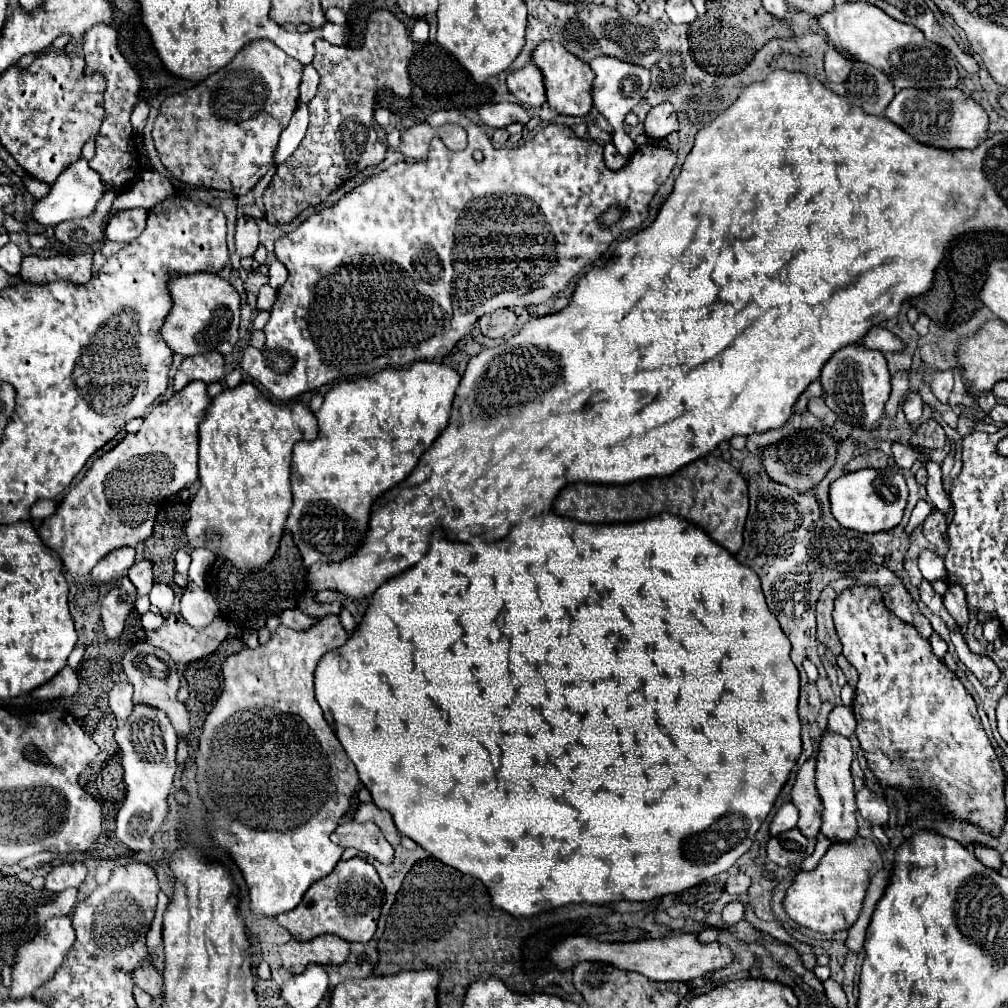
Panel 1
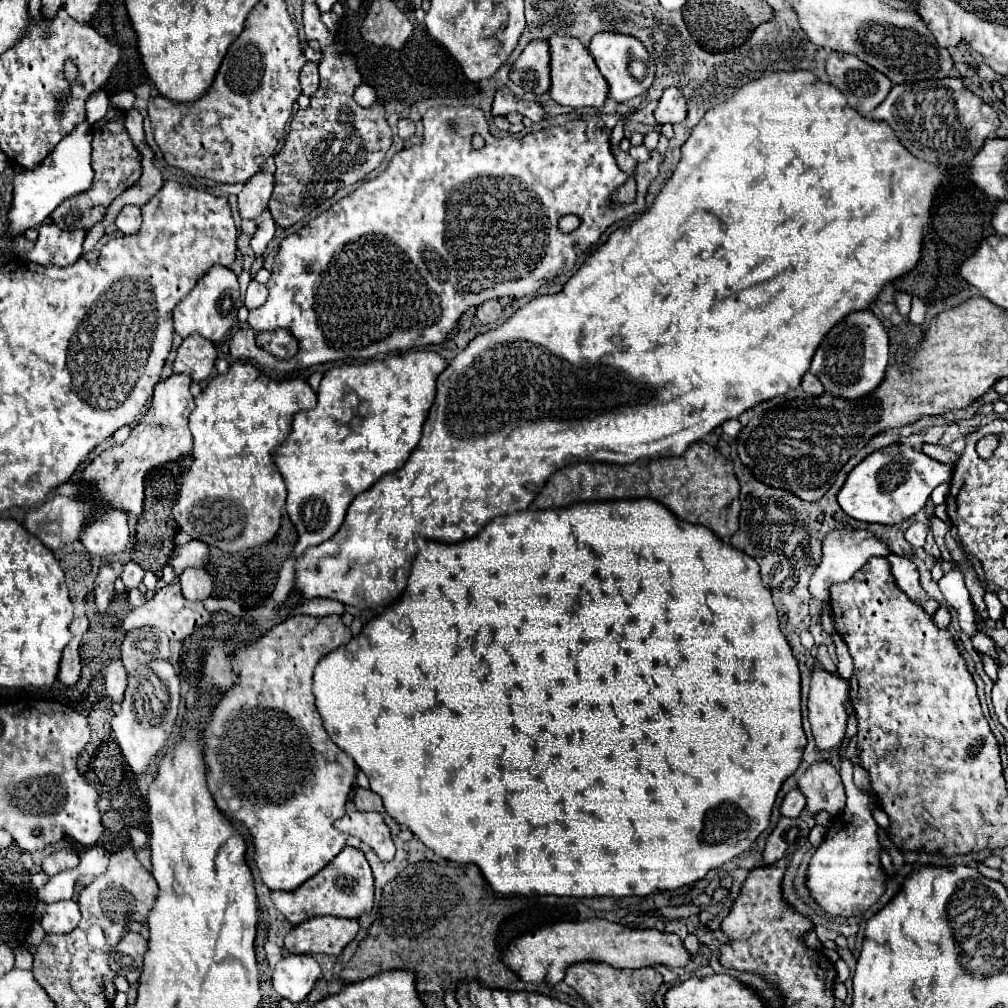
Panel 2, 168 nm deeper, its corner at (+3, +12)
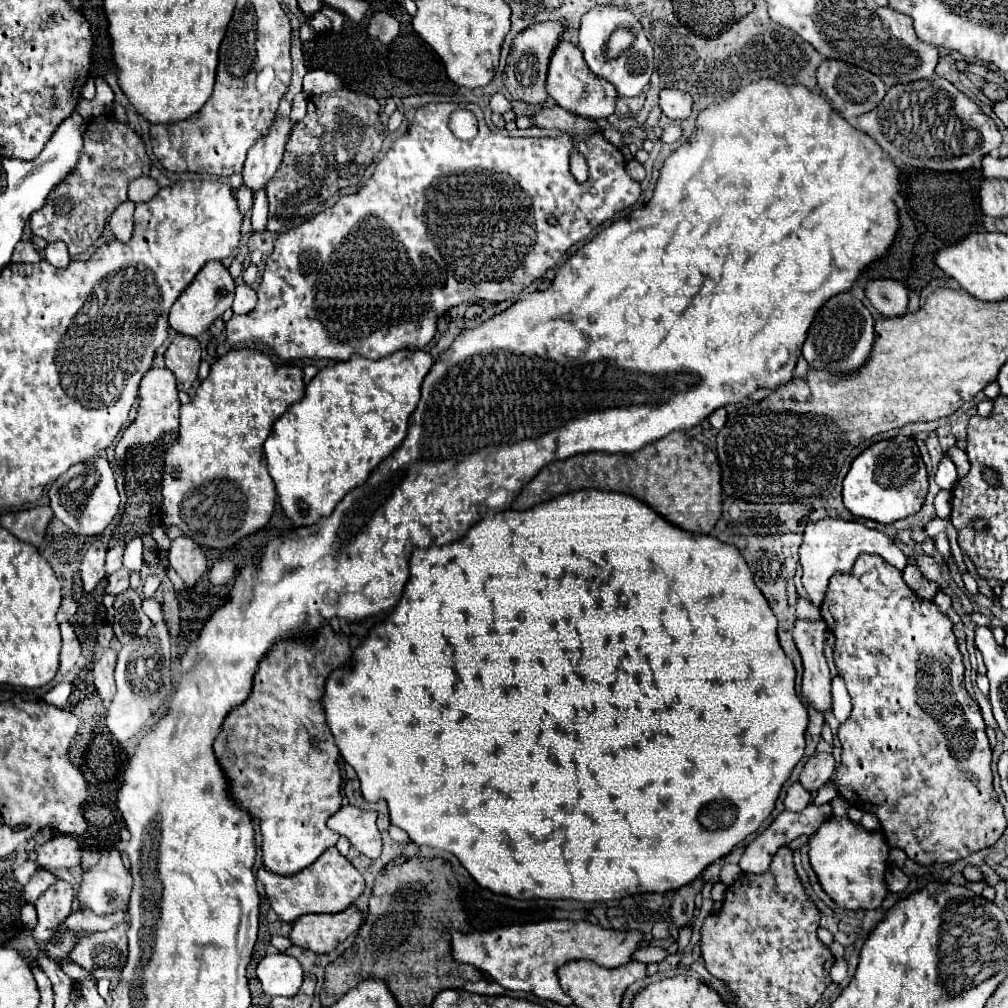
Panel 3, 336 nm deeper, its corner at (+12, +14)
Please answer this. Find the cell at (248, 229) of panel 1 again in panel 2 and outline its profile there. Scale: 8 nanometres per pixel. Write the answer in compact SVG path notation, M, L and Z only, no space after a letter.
M260 170L256 172L238 194L238 210L242 218L256 218L268 206L268 200L274 190L274 174Z

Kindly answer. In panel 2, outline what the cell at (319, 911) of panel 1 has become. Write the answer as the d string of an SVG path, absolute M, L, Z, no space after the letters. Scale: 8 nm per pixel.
M346 846L320 874L306 880L300 888L292 892L272 892L272 900L276 908L288 918L292 924L300 924L308 918L332 914L342 918L358 918L372 910L374 900L374 876L370 864L364 854L356 848Z

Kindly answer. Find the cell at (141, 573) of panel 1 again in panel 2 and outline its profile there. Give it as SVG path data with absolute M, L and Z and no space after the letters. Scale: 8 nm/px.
M128 562L122 570L122 582L128 590L138 588L138 584L142 582L142 576L144 576L144 570L136 562Z

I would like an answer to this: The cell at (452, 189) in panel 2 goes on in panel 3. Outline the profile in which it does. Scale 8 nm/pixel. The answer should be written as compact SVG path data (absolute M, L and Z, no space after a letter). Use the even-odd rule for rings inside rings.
M425 104L417 110L409 132L395 140L391 144L391 148L387 150L385 158L375 166L373 176L367 180L365 186L361 186L355 194L349 196L341 196L337 200L337 204L333 208L327 208L323 212L319 212L317 216L313 216L311 220L303 222L297 228L291 228L285 234L279 234L279 238L275 240L275 250L269 256L263 276L261 276L261 284L257 288L257 296L259 302L257 306L241 316L233 316L227 322L225 328L225 336L227 336L227 344L231 348L243 346L247 342L259 342L267 348L273 350L273 354L281 360L299 360L299 358L331 358L331 360L349 360L353 354L355 356L365 356L365 358L383 358L391 352L403 350L403 348L425 348L433 336L435 336L435 322L437 318L441 318L449 308L467 302L467 300L485 300L485 302L501 302L501 300L509 300L513 298L517 292L523 290L523 286L527 284L527 278L539 278L543 276L549 268L555 268L559 264L559 260L563 258L563 254L579 240L585 240L593 228L597 228L599 224L603 224L607 218L611 218L613 214L629 208L631 204L637 202L641 188L639 182L629 178L625 174L625 158L621 156L619 148L615 148L611 142L607 142L603 138L603 132L597 130L593 132L589 138L585 140L573 140L569 134L559 134L555 138L509 138L509 136L501 136L495 134L487 128L485 120L483 120L483 112L477 104L465 104L467 110L471 110L477 120L479 120L479 134L469 140L463 142L459 138L455 138L451 134L451 130L447 128L447 120L451 116L451 112L455 110L455 104ZM577 150L587 158L589 164L589 178L587 182L579 184L573 174L569 172L569 154ZM555 216L557 218L557 226L551 226L547 220Z

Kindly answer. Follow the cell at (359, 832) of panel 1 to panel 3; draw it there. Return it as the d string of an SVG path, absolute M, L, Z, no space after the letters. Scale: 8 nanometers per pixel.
M349 804L331 816L327 820L327 826L337 834L347 836L351 846L355 846L367 858L375 860L381 854L381 834L377 830L375 820L375 812L359 810Z

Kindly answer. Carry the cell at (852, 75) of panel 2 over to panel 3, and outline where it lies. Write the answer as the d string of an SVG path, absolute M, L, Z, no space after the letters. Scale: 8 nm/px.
M831 58L821 62L821 66L817 70L817 82L819 82L821 92L829 98L829 102L845 118L855 118L855 116L861 116L863 112L873 110L879 104L879 100L883 100L883 94L887 90L887 86L875 74L871 74L859 66L851 66L843 60L831 60Z

